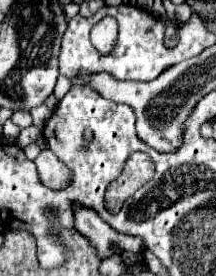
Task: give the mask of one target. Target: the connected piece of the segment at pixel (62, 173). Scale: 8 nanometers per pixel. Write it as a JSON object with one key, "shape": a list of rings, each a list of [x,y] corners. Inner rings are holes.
{"shape":[[[43,149],[39,153],[39,157],[35,159],[35,165],[37,165],[37,171],[41,175],[41,181],[47,187],[63,189],[63,187],[69,185],[69,181],[71,181],[69,169],[49,149]]]}

